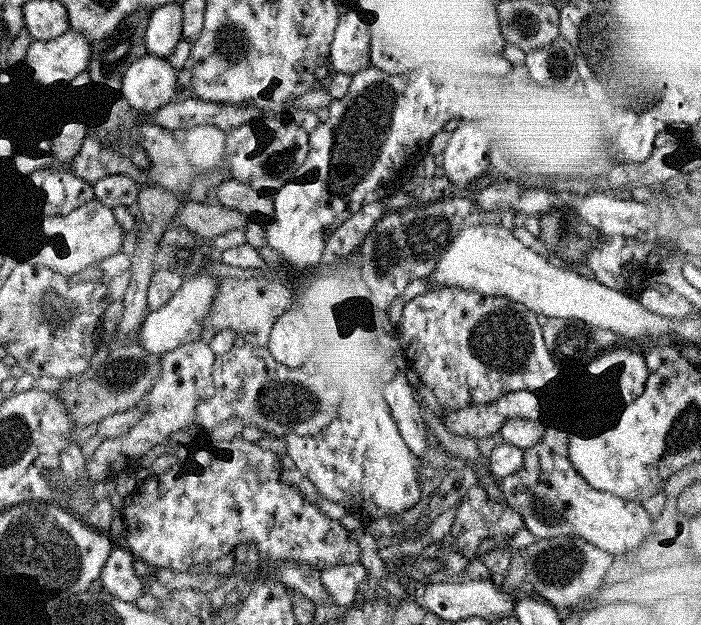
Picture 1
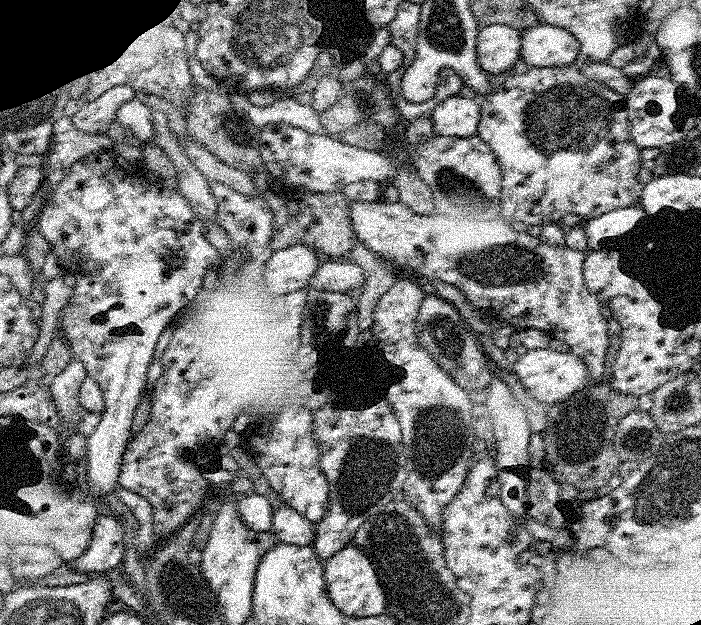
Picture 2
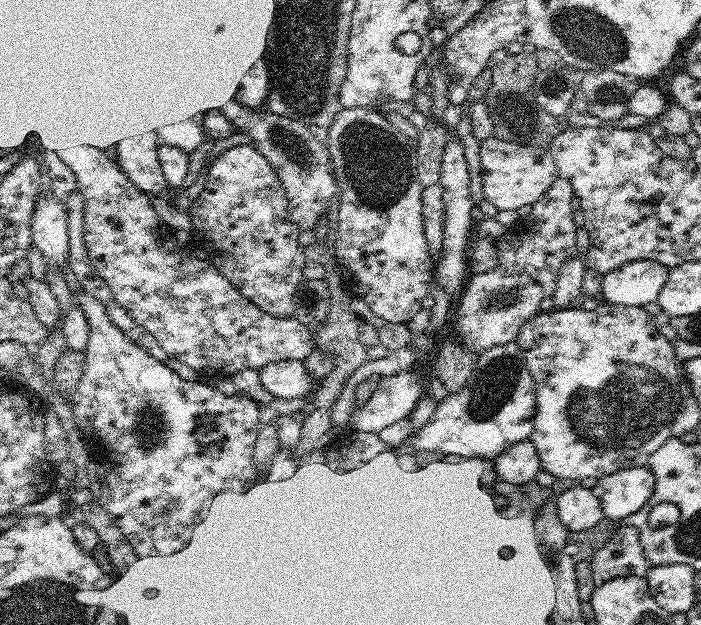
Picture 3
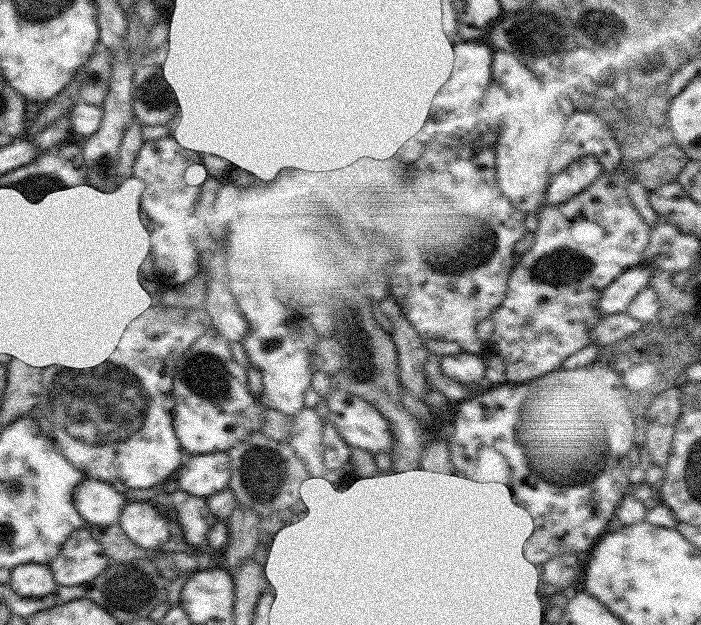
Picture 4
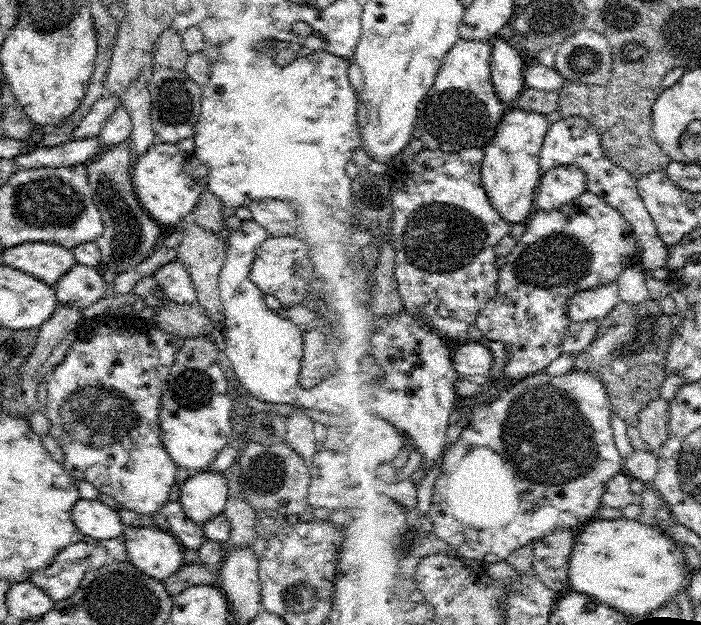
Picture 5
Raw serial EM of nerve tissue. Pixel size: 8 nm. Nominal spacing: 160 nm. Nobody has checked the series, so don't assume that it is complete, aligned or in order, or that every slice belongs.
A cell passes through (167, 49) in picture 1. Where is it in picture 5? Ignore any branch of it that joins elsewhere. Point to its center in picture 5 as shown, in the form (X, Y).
(92, 518)

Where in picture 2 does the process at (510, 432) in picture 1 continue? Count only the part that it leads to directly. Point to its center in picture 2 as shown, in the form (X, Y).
(288, 527)

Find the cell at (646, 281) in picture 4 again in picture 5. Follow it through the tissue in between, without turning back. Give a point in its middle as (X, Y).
(593, 304)

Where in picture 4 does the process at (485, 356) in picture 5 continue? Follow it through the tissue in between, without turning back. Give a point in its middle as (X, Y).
(467, 367)

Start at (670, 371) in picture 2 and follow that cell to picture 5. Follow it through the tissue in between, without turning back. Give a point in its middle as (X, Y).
(56, 206)

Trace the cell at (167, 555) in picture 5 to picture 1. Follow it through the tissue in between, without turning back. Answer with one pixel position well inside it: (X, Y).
(151, 82)

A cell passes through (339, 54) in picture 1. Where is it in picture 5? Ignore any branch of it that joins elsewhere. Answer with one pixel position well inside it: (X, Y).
(45, 261)

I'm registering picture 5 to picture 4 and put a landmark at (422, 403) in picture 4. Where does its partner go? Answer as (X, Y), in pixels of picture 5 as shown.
(410, 397)

